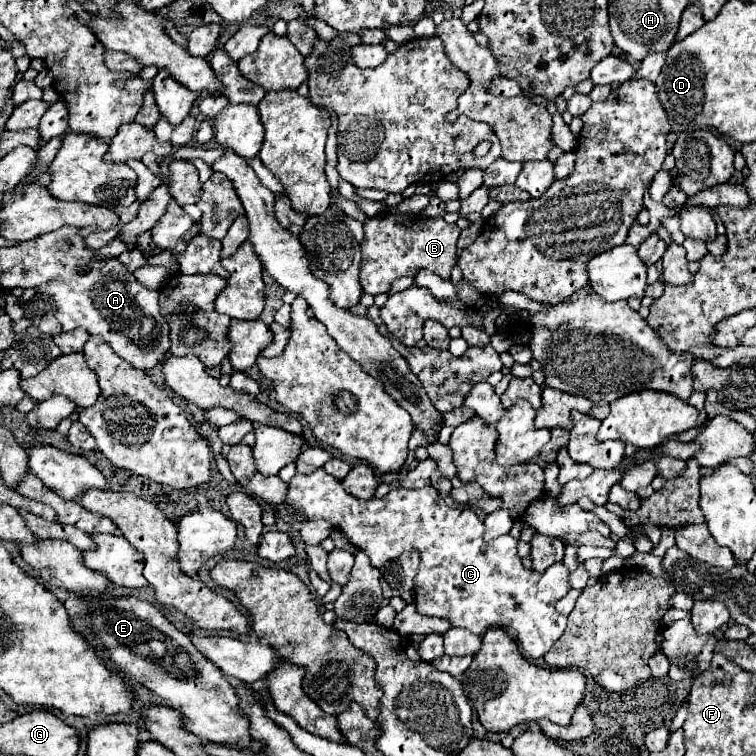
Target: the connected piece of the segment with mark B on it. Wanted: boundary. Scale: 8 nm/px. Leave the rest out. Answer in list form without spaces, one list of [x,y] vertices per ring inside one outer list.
[[[376,215],[364,223],[362,241],[362,265],[360,285],[364,293],[378,295],[388,293],[394,279],[402,275],[414,277],[420,269],[428,269],[442,279],[450,279],[450,271],[456,265],[456,241],[460,237],[458,225],[448,225],[442,217],[438,219],[416,219],[412,227],[406,225],[402,215]]]

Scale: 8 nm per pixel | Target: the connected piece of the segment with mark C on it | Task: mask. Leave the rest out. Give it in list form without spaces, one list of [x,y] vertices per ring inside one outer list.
[[[316,469],[312,475],[294,475],[286,497],[286,507],[296,515],[322,517],[332,523],[370,557],[374,567],[382,567],[384,561],[394,559],[404,551],[416,549],[420,553],[420,569],[414,579],[414,603],[422,615],[448,619],[452,627],[466,627],[476,635],[484,635],[492,627],[502,627],[512,633],[512,637],[520,643],[524,657],[530,661],[544,657],[566,629],[566,615],[556,611],[556,601],[570,591],[570,571],[562,563],[554,563],[546,573],[524,569],[516,551],[516,541],[510,535],[484,541],[484,523],[480,517],[464,505],[448,507],[440,493],[430,485],[424,489],[398,487],[382,499],[374,497],[370,501],[360,501],[352,495],[346,495],[340,479],[334,479],[324,469]]]

